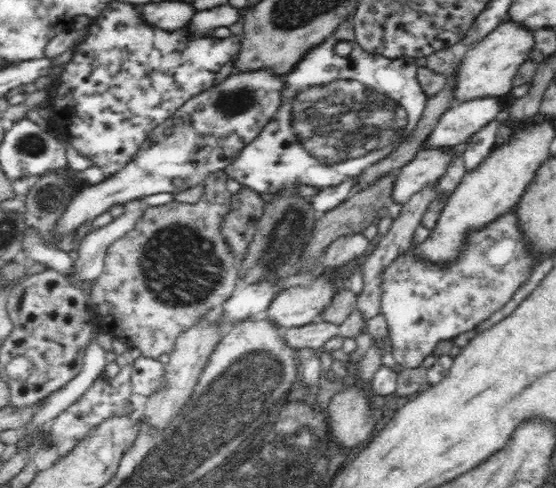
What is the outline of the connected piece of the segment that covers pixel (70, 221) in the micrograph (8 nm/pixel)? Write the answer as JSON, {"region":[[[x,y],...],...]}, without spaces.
{"region":[[[260,69],[258,72],[236,72],[220,86],[205,89],[188,99],[149,134],[126,167],[98,184],[88,184],[70,200],[60,219],[56,220],[54,241],[61,241],[114,205],[160,192],[174,194],[202,184],[208,175],[232,163],[263,132],[278,110],[283,89],[284,80],[280,76]]]}

